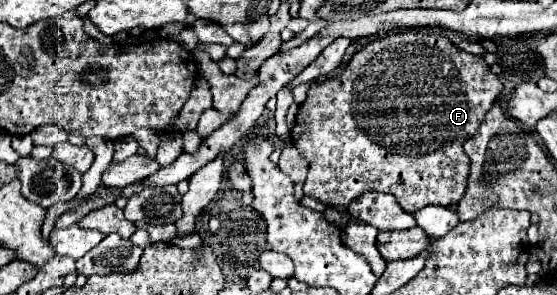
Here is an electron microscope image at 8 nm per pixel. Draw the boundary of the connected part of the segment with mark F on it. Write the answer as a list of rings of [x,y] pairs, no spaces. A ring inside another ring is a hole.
[[[387,36],[383,40],[375,40],[375,42],[367,44],[351,58],[351,62],[347,64],[347,68],[343,70],[343,74],[339,78],[327,80],[323,84],[313,84],[307,92],[307,100],[299,106],[299,112],[295,116],[295,124],[291,130],[291,140],[293,140],[293,146],[301,152],[301,156],[309,160],[309,174],[305,180],[305,196],[313,196],[327,206],[349,206],[363,192],[371,192],[371,190],[387,192],[387,194],[393,194],[397,198],[397,202],[401,204],[401,208],[407,210],[409,214],[417,212],[429,204],[435,204],[435,206],[457,204],[465,194],[467,176],[469,176],[469,160],[467,160],[467,154],[463,152],[463,142],[475,134],[483,116],[493,106],[493,102],[501,94],[501,90],[503,90],[501,78],[497,78],[497,74],[491,72],[489,64],[485,68],[485,60],[481,56],[473,56],[473,54],[459,50],[445,36],[437,36],[435,48],[427,48],[427,52],[413,50],[413,46],[403,44],[403,38],[399,38],[399,36]]]

